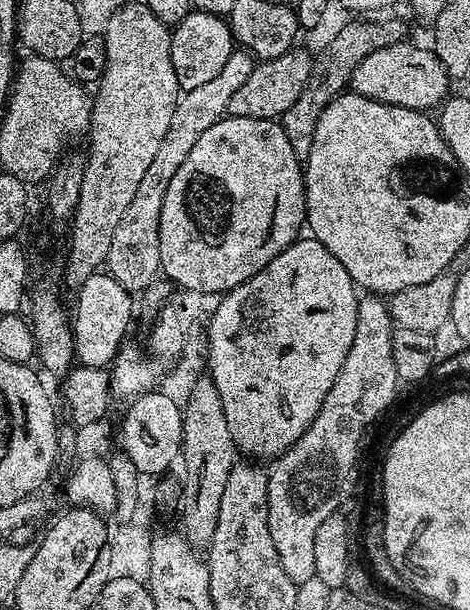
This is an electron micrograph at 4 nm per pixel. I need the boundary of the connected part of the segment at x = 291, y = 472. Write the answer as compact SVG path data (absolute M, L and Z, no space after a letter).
M365 296L357 304L357 323L355 324L355 340L351 344L351 352L347 352L347 360L343 360L343 368L331 388L327 392L327 400L323 400L323 408L319 408L319 416L303 432L292 448L272 463L273 470L269 475L269 511L267 524L271 528L271 544L275 544L275 552L279 552L279 564L283 564L283 572L291 576L298 584L313 582L315 572L315 532L319 524L327 520L327 516L338 513L341 493L353 474L353 465L357 462L357 449L361 446L361 437L365 429L388 408L397 394L399 379L395 372L395 356L393 355L393 317L389 314L386 299L381 296Z

